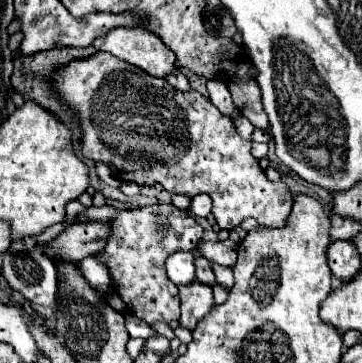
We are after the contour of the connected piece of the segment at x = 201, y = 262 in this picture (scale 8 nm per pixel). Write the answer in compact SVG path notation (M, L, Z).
M203 256L195 258L195 276L199 282L205 282L209 286L215 284L215 276L213 276L213 270L211 270L211 262Z

